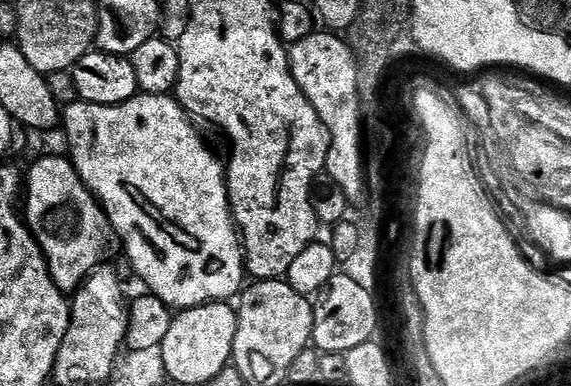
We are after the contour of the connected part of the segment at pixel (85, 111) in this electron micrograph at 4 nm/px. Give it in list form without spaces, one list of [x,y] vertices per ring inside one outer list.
[[[139,94],[133,96],[123,104],[104,106],[103,104],[87,104],[77,102],[64,108],[64,128],[66,124],[66,144],[70,147],[68,159],[73,164],[86,187],[94,199],[102,206],[106,213],[106,219],[110,221],[110,227],[115,237],[122,239],[122,248],[134,267],[134,272],[147,284],[149,295],[160,298],[171,309],[181,310],[195,308],[201,304],[213,304],[215,302],[230,302],[243,291],[242,276],[244,277],[244,249],[240,239],[240,233],[234,223],[234,216],[230,212],[230,195],[226,189],[226,168],[218,161],[218,156],[206,145],[206,140],[194,129],[195,121],[191,119],[182,105],[173,95],[147,96]]]

